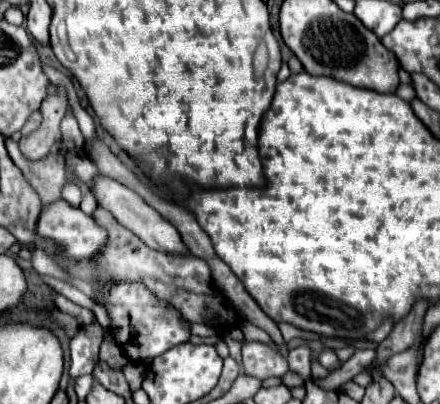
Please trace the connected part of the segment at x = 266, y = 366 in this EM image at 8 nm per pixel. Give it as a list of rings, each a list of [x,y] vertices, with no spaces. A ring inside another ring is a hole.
[[[248,341],[242,345],[242,365],[248,375],[258,379],[282,377],[288,371],[286,359],[272,347],[258,341]]]

